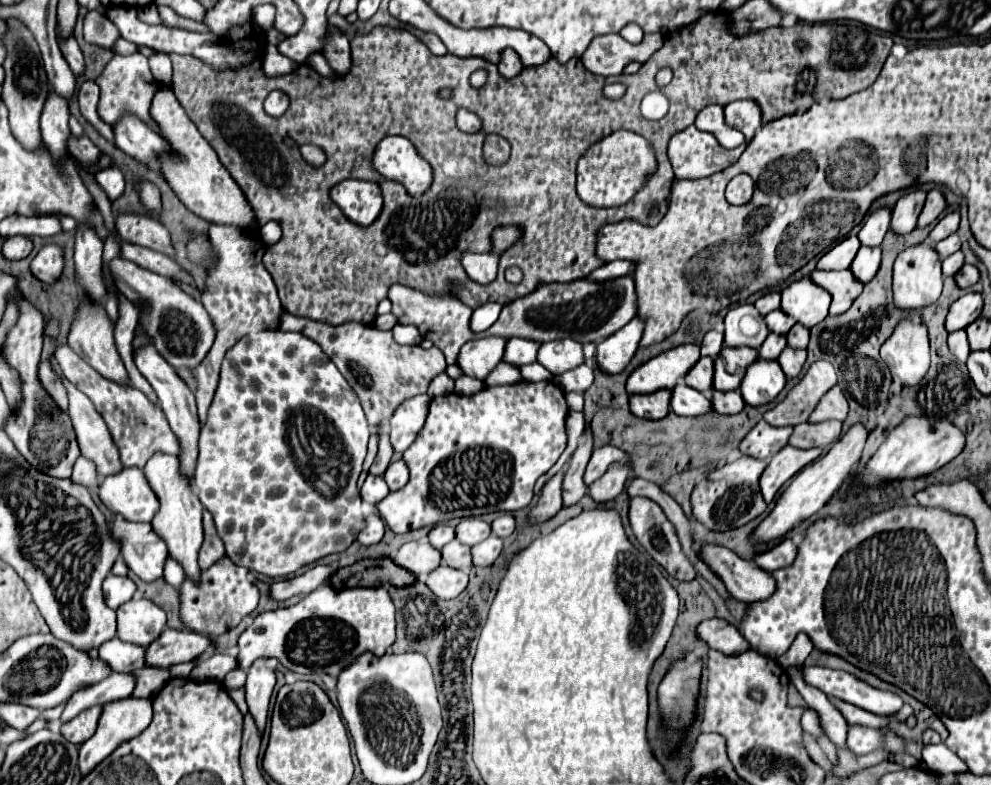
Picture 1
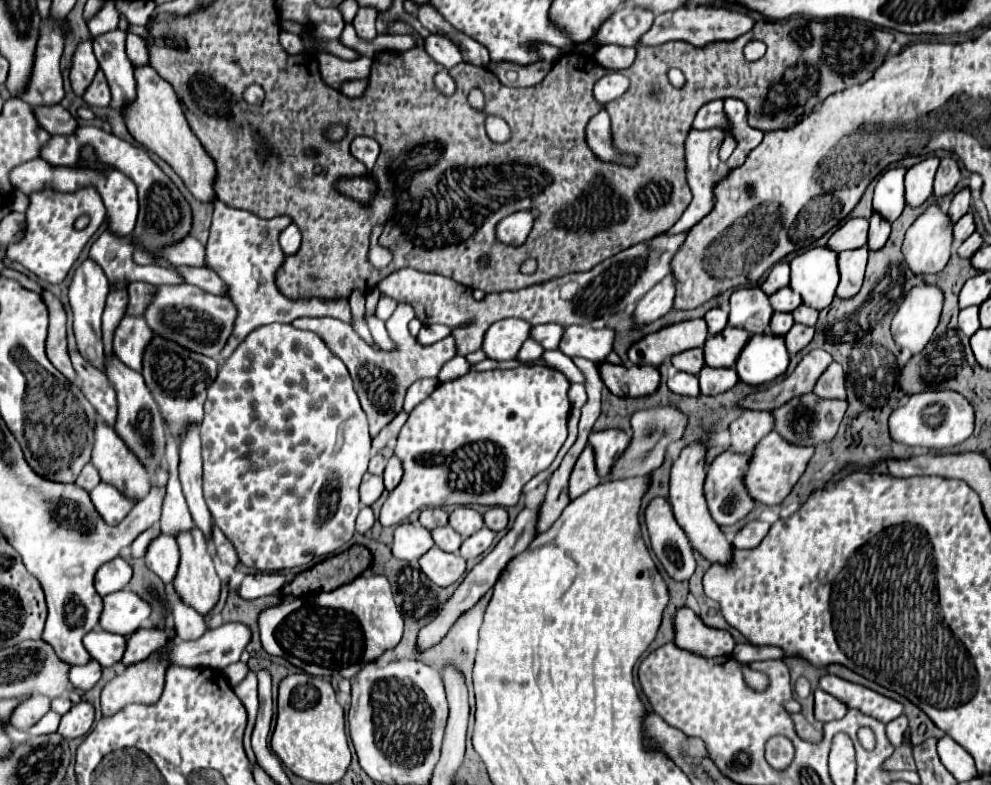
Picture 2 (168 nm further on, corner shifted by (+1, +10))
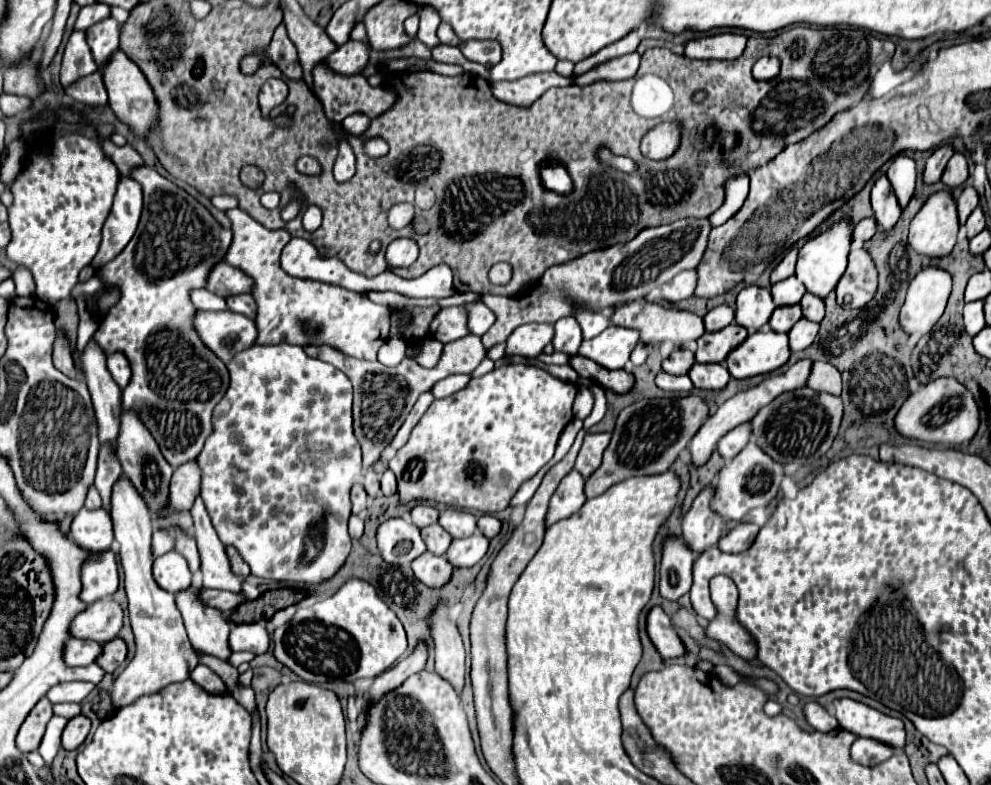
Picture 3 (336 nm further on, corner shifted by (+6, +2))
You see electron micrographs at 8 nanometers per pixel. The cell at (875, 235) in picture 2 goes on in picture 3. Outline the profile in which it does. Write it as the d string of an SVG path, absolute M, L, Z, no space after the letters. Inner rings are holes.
M880 175L872 187L872 207L874 207L874 217L878 219L878 225L882 229L892 229L896 225L902 207L898 199L894 199L894 189L890 187L886 175Z

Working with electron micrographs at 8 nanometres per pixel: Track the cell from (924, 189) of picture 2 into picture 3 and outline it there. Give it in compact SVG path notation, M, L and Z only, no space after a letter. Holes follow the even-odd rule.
M942 145L938 147L926 161L926 169L924 169L924 181L926 183L936 183L942 177L942 171L946 167L946 163L950 161L950 157L954 155L954 145Z

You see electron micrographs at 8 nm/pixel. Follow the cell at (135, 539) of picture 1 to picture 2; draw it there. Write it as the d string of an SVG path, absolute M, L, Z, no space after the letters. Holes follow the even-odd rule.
M159 533L159 537L155 537L149 543L143 559L145 559L145 565L163 583L173 581L173 577L177 573L177 565L179 565L179 549L177 549L175 537L167 535L167 533Z

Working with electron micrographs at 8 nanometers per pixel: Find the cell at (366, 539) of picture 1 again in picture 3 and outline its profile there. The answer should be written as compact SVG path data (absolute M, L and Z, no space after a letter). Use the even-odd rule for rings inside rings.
M352 515L350 523L348 523L348 531L350 531L352 539L360 539L362 531L364 531L364 519L360 515Z

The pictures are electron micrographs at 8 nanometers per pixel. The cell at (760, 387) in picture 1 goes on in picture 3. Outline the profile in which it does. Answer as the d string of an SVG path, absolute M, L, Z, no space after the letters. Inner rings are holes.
M760 329L748 335L742 345L726 357L726 367L734 379L746 379L782 367L788 357L788 335Z

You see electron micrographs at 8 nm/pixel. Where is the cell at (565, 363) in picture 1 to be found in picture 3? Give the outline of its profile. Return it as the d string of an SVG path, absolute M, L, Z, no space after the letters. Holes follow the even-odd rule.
M610 325L598 337L582 341L578 355L596 361L598 365L616 371L626 369L634 347L640 343L640 331Z

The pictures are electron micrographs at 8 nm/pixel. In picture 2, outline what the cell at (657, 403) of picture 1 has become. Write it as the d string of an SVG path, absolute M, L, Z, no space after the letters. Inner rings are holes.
M599 365L605 387L617 397L645 397L659 389L661 375L655 367L623 367L623 365Z

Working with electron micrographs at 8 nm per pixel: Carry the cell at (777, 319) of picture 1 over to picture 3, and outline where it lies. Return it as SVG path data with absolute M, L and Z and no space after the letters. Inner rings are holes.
M790 275L790 279L784 279L782 283L772 285L772 297L774 297L776 305L800 303L804 293L806 293L806 287L802 287L802 283L796 279L796 275Z

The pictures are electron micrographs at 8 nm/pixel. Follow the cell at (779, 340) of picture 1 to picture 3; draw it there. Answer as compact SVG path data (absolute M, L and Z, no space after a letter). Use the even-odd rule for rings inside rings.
M800 303L796 305L790 305L790 307L776 307L768 325L774 329L774 331L780 331L780 333L788 333L792 329L792 325L802 317L802 307Z

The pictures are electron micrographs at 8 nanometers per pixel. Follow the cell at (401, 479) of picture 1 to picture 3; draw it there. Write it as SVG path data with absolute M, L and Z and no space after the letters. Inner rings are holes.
M390 469L384 472L380 481L380 487L385 496L391 496L397 492L397 479Z

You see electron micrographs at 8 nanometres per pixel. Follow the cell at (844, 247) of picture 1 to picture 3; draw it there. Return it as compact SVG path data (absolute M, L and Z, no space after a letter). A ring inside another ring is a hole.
M866 217L866 219L862 219L860 223L856 223L856 227L854 227L854 241L852 241L852 247L854 247L854 249L862 247L864 241L868 241L868 239L876 233L876 229L878 229L878 223L876 223L874 217Z

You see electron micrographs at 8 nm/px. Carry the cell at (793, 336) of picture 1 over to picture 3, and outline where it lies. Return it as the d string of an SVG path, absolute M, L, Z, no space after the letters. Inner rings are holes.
M806 293L806 295L802 297L800 305L802 305L802 313L804 313L806 319L822 321L822 317L824 317L824 309L826 309L824 299L818 299L818 295L810 295L810 293Z

